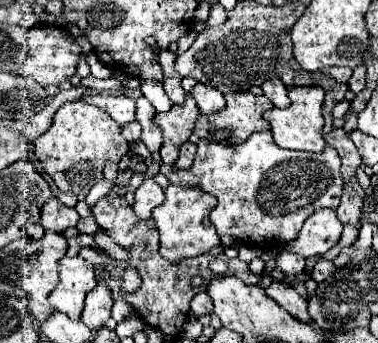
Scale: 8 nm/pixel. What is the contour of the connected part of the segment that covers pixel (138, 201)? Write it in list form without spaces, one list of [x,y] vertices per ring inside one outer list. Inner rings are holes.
[[[146,178],[136,190],[132,210],[138,218],[148,220],[152,214],[152,208],[160,206],[162,202],[164,202],[164,190],[152,178]]]

